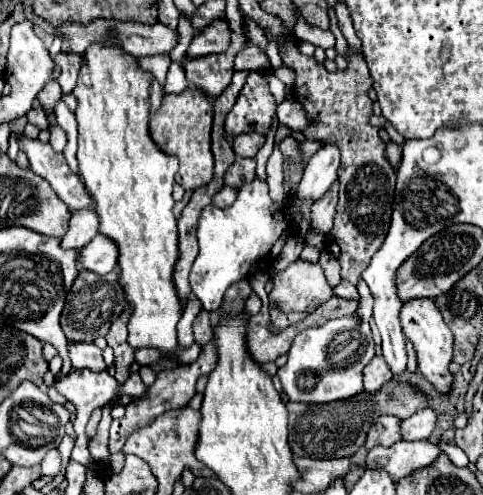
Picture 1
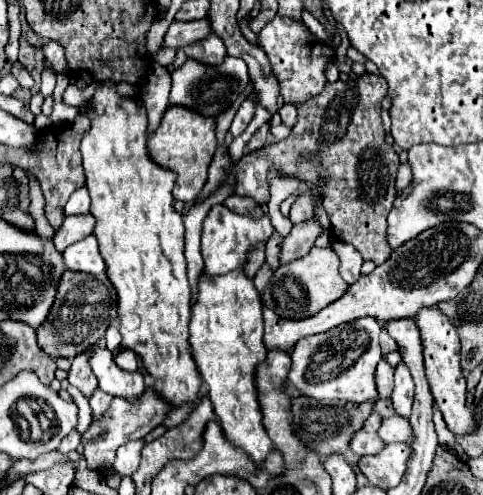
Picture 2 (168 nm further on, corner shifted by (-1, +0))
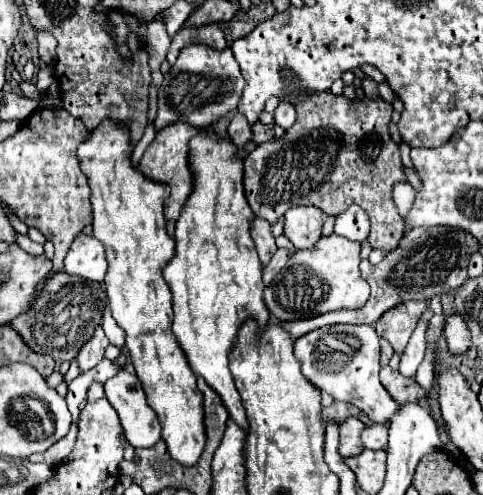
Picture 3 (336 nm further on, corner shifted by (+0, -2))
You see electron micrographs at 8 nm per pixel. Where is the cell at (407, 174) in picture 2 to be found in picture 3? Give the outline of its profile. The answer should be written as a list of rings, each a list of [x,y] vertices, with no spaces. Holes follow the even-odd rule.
[[[407,181],[395,183],[395,187],[393,187],[393,201],[395,201],[401,217],[407,215],[407,211],[413,205],[413,199],[415,199],[415,189],[411,187],[411,183],[407,183]]]

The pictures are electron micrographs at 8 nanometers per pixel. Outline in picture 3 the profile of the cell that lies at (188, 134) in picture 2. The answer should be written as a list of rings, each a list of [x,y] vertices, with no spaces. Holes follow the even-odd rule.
[[[175,121],[173,125],[167,125],[161,131],[157,131],[153,143],[147,147],[147,151],[141,157],[139,169],[143,171],[143,175],[147,175],[153,181],[171,185],[171,195],[165,201],[165,217],[171,219],[171,221],[179,219],[179,215],[185,207],[185,201],[193,191],[193,171],[189,169],[191,167],[191,163],[189,163],[189,139],[195,137],[197,133],[201,133],[201,131],[203,129],[191,127],[189,123]]]

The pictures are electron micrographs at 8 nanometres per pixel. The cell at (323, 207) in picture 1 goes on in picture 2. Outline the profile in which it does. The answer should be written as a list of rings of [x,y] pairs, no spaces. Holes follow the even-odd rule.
[[[316,219],[306,225],[294,225],[292,231],[288,233],[288,237],[284,237],[284,243],[280,249],[280,265],[288,265],[294,259],[304,257],[314,247],[314,239],[322,231],[324,229],[320,227],[320,223]]]

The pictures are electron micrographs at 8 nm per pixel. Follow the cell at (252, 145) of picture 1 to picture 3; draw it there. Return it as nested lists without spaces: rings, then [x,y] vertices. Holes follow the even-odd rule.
[[[255,123],[251,129],[253,129],[253,143],[255,143],[255,145],[267,143],[267,141],[271,141],[271,139],[275,137],[275,135],[273,135],[273,127],[269,127],[269,125]]]

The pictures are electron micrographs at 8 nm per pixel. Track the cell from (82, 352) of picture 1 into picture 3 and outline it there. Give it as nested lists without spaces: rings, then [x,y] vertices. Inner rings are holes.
[[[119,371],[105,385],[105,397],[119,413],[127,441],[137,447],[153,447],[161,439],[161,425],[155,411],[147,407],[143,387],[135,373]]]

